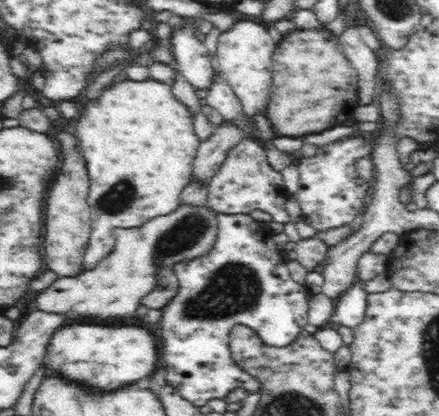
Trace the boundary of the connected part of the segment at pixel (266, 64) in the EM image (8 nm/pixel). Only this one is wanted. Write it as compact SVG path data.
M248 19L234 21L228 30L220 32L215 51L214 69L219 71L223 80L230 85L234 94L242 104L244 114L251 118L255 113L265 114L266 104L270 98L273 86L273 52L277 49L270 32L262 26Z

